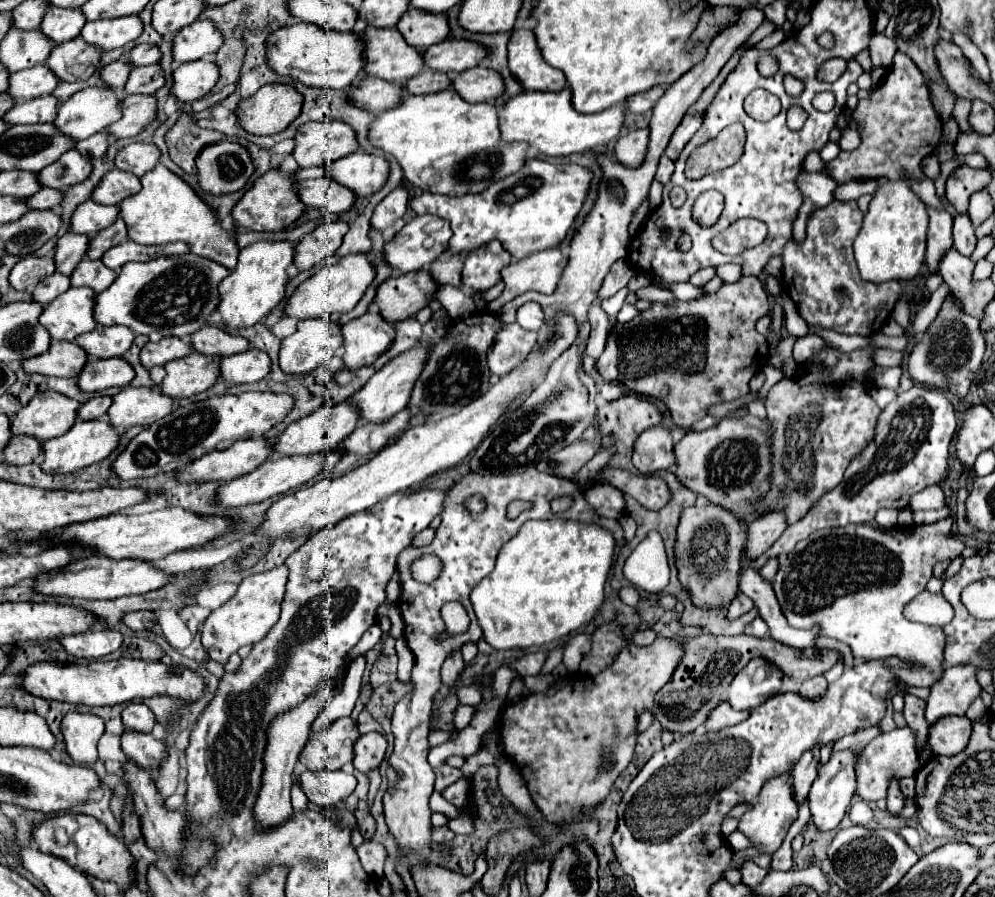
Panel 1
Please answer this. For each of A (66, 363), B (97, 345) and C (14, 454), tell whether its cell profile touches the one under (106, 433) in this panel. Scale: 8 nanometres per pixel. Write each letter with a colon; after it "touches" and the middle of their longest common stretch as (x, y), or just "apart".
A: apart
B: apart
C: touches (41, 452)

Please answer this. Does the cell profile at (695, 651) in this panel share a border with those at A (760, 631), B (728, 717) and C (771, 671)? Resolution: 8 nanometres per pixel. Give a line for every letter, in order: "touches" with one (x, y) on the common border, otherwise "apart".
A: touches (755, 636)
B: touches (710, 711)
C: touches (746, 665)

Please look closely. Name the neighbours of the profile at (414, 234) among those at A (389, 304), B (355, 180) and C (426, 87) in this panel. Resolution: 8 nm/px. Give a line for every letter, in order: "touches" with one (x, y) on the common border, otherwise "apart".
A: touches (413, 270)
B: apart
C: apart

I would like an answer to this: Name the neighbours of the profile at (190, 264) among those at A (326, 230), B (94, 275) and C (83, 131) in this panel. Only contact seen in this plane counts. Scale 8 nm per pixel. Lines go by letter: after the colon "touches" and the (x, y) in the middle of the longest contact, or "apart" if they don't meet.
A: apart
B: touches (110, 285)
C: apart

